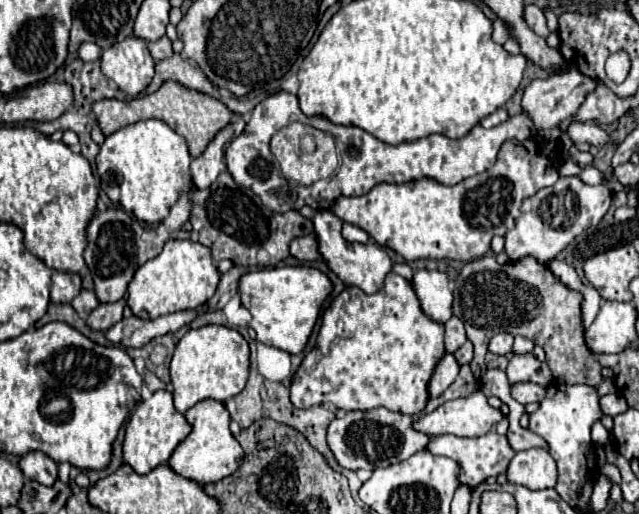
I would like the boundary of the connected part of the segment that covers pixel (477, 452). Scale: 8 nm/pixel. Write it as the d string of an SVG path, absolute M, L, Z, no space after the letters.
M494 430L484 434L484 436L476 436L476 438L458 438L458 436L452 436L452 434L444 434L444 436L434 436L428 444L428 450L432 454L438 454L438 456L448 456L452 460L456 460L460 466L462 466L462 484L468 484L468 486L476 486L480 482L484 482L488 476L498 476L498 474L504 474L512 456L514 456L514 450L510 448L506 436L500 436L496 434Z

